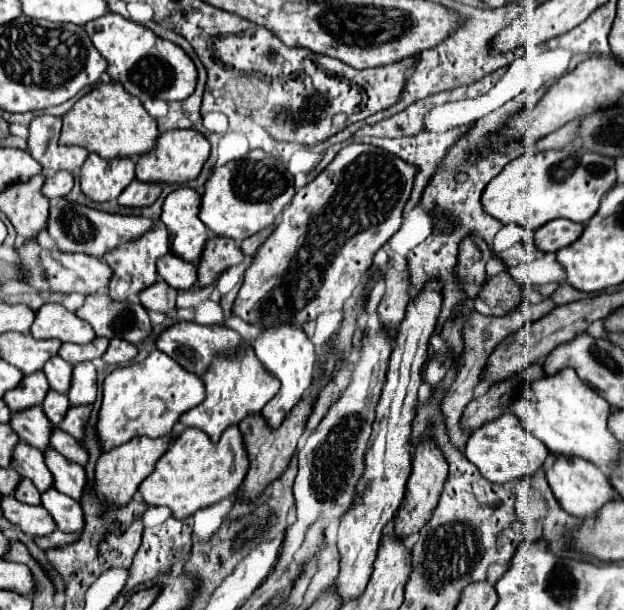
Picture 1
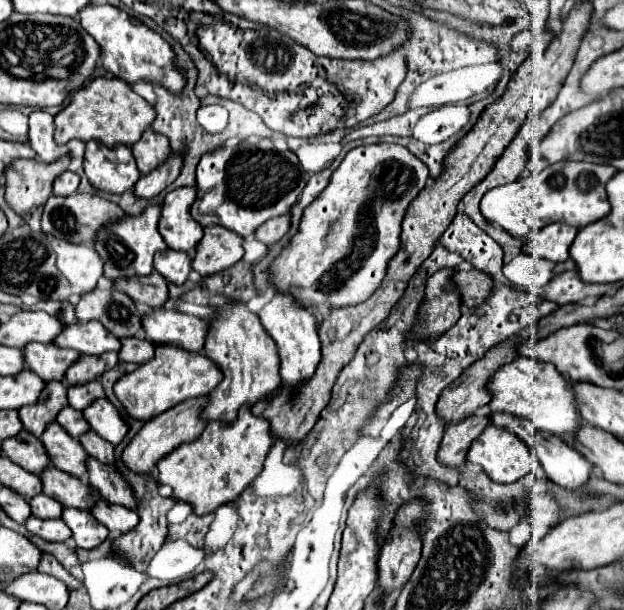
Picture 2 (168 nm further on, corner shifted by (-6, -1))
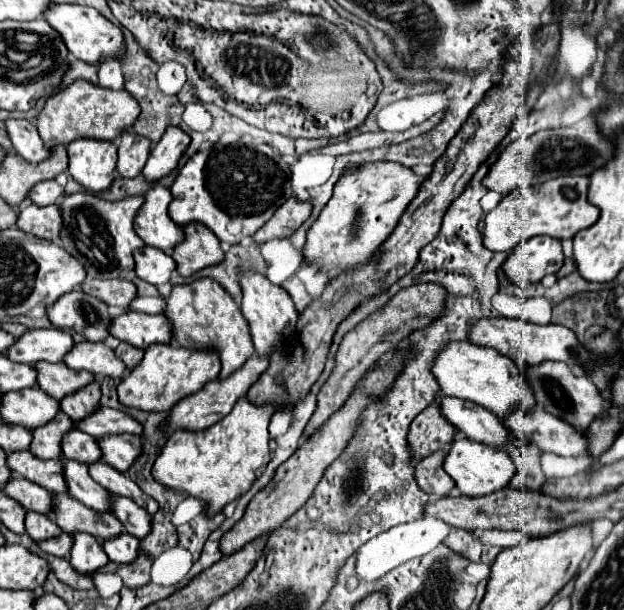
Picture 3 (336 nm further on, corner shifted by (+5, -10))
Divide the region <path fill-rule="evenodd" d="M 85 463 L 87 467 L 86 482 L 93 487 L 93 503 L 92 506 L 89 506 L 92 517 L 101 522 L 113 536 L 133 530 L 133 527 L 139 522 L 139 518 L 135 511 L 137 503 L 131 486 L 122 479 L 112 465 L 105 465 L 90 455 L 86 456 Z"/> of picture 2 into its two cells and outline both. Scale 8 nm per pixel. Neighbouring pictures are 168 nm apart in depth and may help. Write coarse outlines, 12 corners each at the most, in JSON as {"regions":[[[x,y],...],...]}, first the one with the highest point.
{"regions":[[[86,456],[86,482],[132,510],[136,499],[112,465]],[[93,489],[89,506],[111,535],[133,530],[135,510],[108,501]]]}

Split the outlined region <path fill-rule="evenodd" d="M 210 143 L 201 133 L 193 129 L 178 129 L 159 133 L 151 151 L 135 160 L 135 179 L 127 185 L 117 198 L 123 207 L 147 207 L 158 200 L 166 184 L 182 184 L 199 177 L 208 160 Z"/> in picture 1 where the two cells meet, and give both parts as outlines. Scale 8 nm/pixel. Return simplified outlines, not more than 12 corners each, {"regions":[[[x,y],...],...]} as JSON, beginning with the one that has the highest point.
{"regions":[[[193,129],[159,133],[135,160],[146,184],[199,177],[210,143]],[[135,178],[117,202],[123,207],[147,207],[158,200],[163,184]]]}

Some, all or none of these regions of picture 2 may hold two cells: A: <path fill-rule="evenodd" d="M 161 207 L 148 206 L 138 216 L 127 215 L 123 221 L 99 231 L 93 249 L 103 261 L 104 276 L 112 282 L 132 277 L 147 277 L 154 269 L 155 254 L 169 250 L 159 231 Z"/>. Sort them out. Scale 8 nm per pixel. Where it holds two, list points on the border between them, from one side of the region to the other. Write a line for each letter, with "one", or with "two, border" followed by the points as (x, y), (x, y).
A: one

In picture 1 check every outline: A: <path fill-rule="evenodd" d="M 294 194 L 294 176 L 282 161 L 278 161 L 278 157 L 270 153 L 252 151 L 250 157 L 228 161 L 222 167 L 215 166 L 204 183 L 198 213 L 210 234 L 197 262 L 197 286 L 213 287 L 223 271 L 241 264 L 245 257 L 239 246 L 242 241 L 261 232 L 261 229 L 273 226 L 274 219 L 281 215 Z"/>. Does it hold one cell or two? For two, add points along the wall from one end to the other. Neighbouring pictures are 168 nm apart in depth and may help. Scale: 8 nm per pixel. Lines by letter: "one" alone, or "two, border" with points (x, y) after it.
A: two, border (210, 233), (228, 237), (238, 246)

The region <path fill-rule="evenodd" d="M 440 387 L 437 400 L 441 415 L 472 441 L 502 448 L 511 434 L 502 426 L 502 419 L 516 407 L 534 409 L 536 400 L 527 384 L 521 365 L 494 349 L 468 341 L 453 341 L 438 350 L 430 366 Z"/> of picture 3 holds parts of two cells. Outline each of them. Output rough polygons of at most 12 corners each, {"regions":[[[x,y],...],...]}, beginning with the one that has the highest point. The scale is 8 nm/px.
{"regions":[[[446,343],[430,370],[440,394],[499,420],[536,407],[521,365],[489,347]],[[445,394],[443,418],[472,441],[502,448],[511,437],[485,407]]]}

